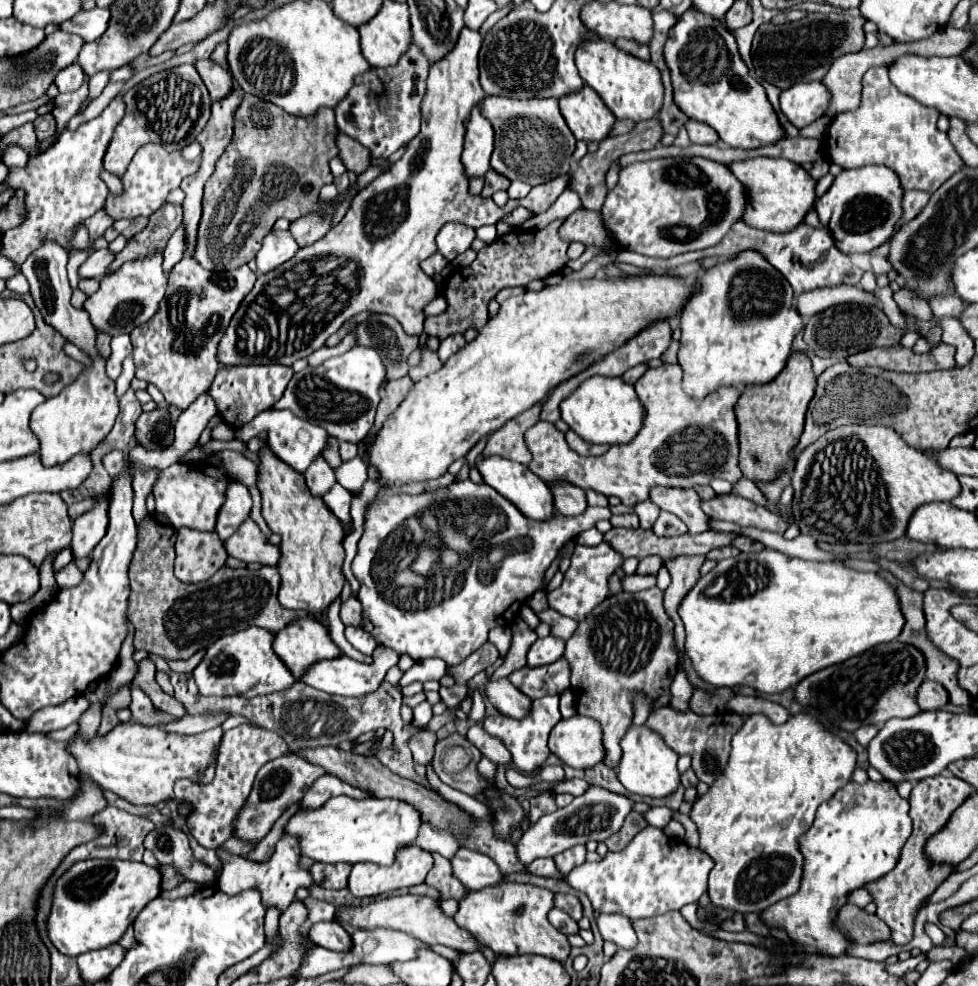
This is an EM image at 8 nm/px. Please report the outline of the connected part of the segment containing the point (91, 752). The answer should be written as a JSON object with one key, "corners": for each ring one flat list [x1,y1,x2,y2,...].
{"corners":[[130,719,126,723,116,725,108,735,100,737,96,735,90,743,82,741,82,735,78,733,74,743,70,745,70,753,76,757,82,775,90,775,100,787,116,793,118,797,126,799,132,805,152,805,156,807,162,801,174,801,174,781,176,779,192,779,200,769,206,769,216,753,216,747,222,739,222,727,216,727,212,731,200,733,200,735,176,735,166,733,160,727,144,727,142,723]]}

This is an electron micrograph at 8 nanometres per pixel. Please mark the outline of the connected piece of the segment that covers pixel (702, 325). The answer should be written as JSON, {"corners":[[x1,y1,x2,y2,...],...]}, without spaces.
{"corners":[[744,251,728,263,720,263,696,279,696,295,688,299,680,315,680,351,678,365,684,371,682,387,694,399,704,399,720,387,746,387,770,383,792,353,794,337,804,329,804,321,794,307,790,283,756,251]]}

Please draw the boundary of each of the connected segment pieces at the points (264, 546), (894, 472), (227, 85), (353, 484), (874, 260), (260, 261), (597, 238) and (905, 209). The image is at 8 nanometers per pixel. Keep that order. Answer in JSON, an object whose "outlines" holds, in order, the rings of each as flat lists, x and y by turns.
{"outlines":[[[248,517,240,529,224,541,224,549,230,557,240,559,244,563,258,561,262,565,276,565,280,559,280,549,276,545,270,545,268,539,262,535,258,525]],[[844,425,828,431,816,443,806,447,792,473,792,515,802,535,826,543,884,543,906,535,912,513,932,501,950,501,960,495,958,477,936,465,930,455,912,449,892,427]],[[200,59,194,65,196,65,204,85,208,87,212,101,220,101,220,99,224,99,224,97,228,97,232,93,232,87,234,87,232,77,218,63,214,63,210,59]],[[358,455,358,457,350,459,348,463,342,463,336,469,336,479,344,489,356,493,368,479,368,469,370,469,370,465]],[[874,253,874,255,870,257,870,263,872,263,872,271,874,271,876,275,888,273,888,271,892,269,892,265,888,263,888,255,878,255,878,253]],[[270,231,264,237,262,249,256,255,256,265,258,265,258,273,268,273,276,267,280,267,282,263,286,263,288,259,292,259,298,251,298,243,292,239,290,231]],[[588,209,574,211,560,227,560,239,580,241,586,247,604,247,608,243,608,231,604,229,602,215]],[[906,191,904,199,902,199,902,217,896,223,896,229,902,227,904,223,912,221,926,207,928,199,930,199,930,195,924,193,924,191]]]}

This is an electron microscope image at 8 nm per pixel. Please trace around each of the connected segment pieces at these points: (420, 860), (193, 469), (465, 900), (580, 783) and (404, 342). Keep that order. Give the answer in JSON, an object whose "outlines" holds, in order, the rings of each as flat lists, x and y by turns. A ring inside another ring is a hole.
{"outlines":[[[410,845,410,847,404,847,404,849,398,851,396,863,390,865,390,867,382,867,382,865,376,865,376,863,356,863,352,867,352,873,350,873,350,879,348,879,348,889,354,897,362,899,362,897,376,897,380,893,402,889,402,887,414,887,414,885,424,883,432,865,434,865,434,859,428,851,422,851,420,847]],[[176,463,158,473,152,495,156,499,156,511,176,529,192,527,196,531,214,531,216,513,224,503,226,485,226,473,222,469,216,469,216,466,205,463]],[[502,883,480,891,466,889,464,897,458,901,454,921,488,945,496,955,544,955,562,963,570,955,570,943,566,935,550,925,548,911,552,907,554,893,548,889,522,883],[518,907,524,907,522,915,514,913]],[[564,779,564,781,556,783,556,793,572,793,574,797,578,797,578,795,582,795,588,787,590,787,590,783,584,781,584,779,568,779,568,781]],[[374,313,366,321,358,323,352,331,356,335,358,345,368,345,378,351,384,359,386,381,402,379,408,373,408,357,418,347,418,337,410,337,404,333,402,325,392,319,392,315]]]}

